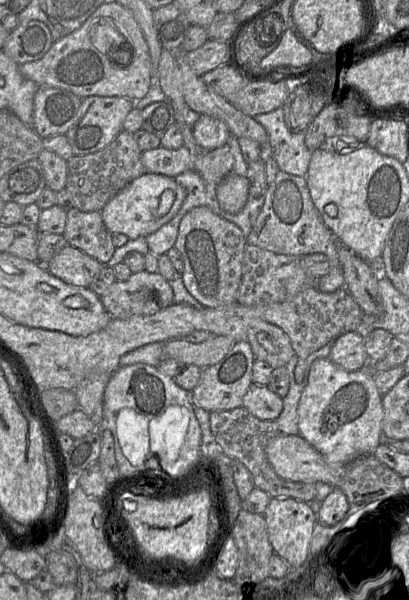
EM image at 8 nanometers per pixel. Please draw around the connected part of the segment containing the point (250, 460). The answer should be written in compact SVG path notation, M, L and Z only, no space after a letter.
M241 406L233 410L210 412L210 425L224 453L244 464L252 475L254 487L264 490L272 498L294 498L303 502L321 503L335 489L324 482L299 483L277 475L266 454L267 444L281 434L276 421L261 420Z

